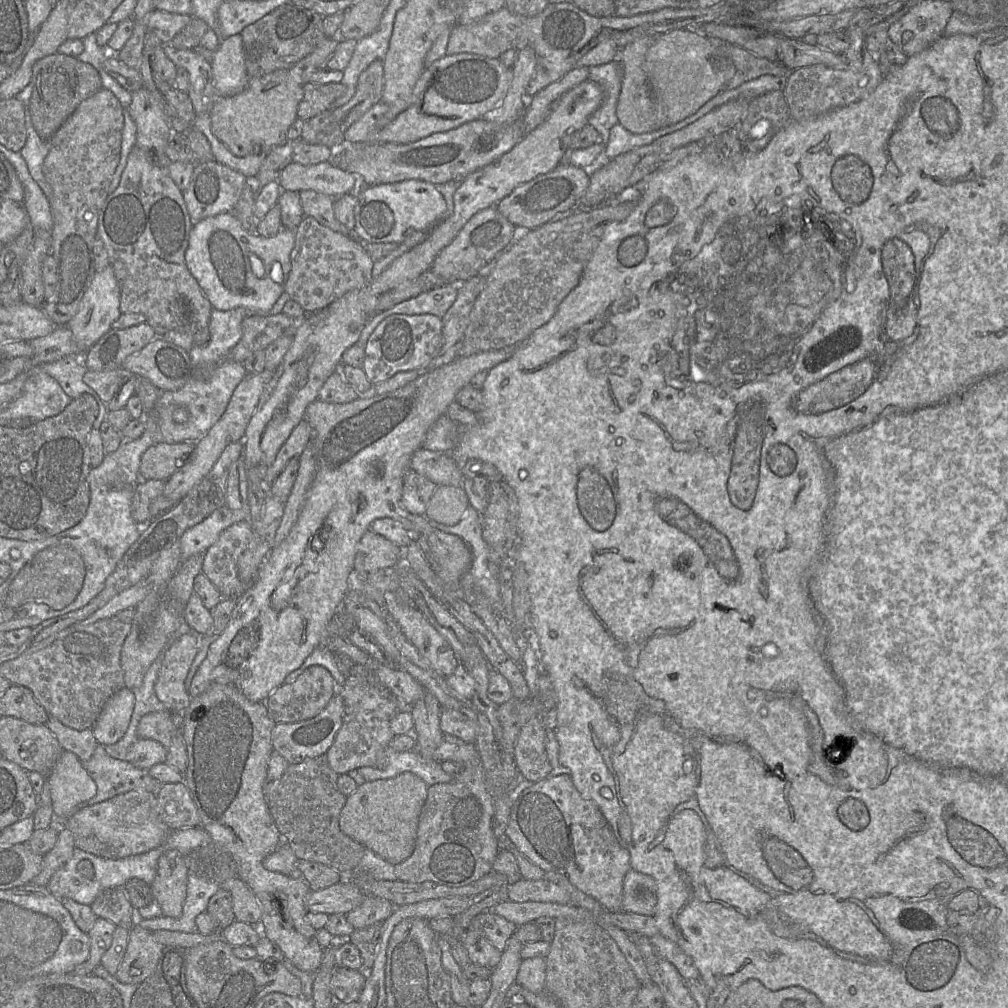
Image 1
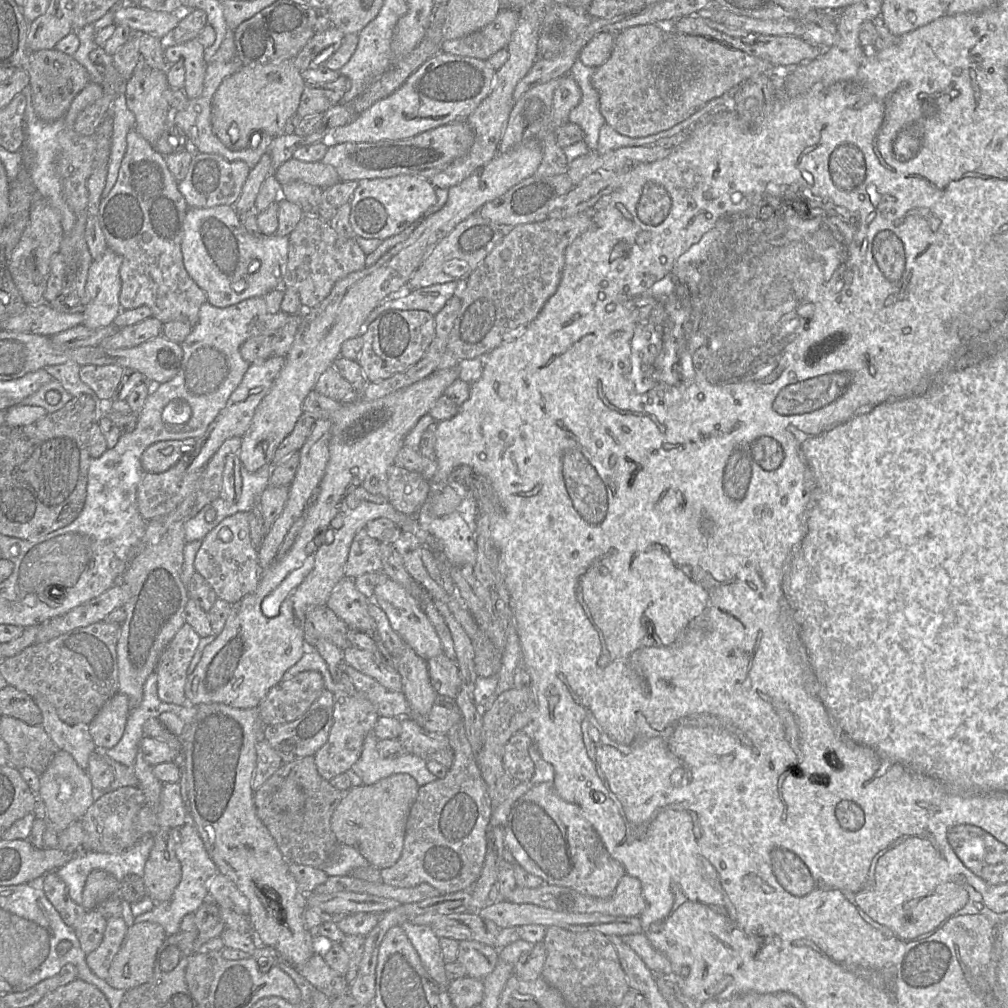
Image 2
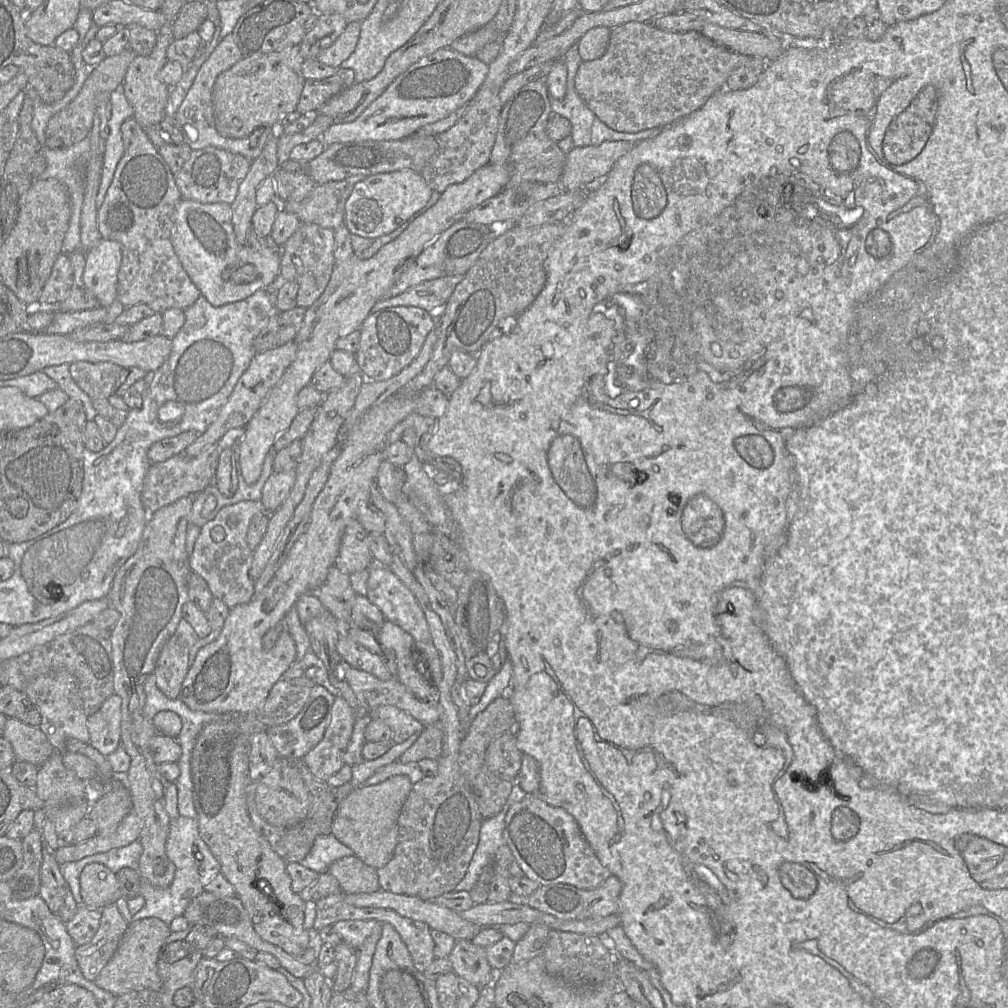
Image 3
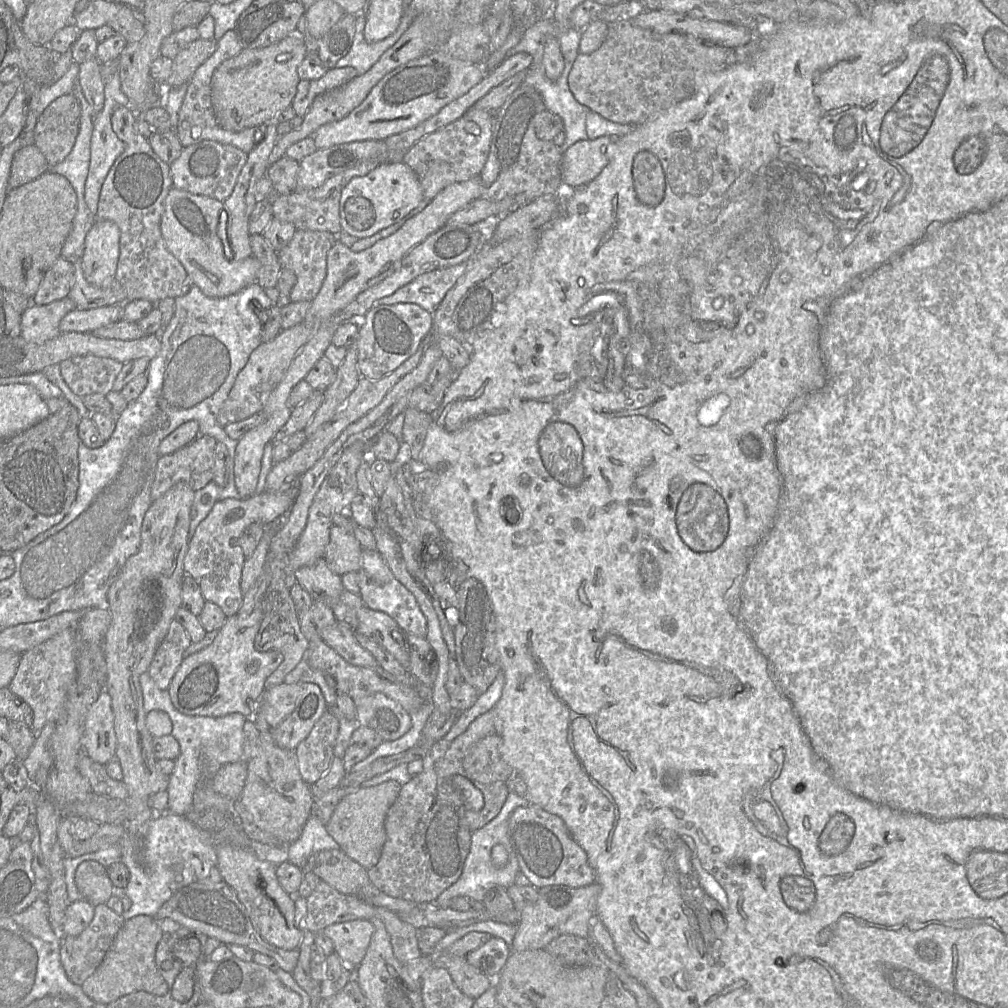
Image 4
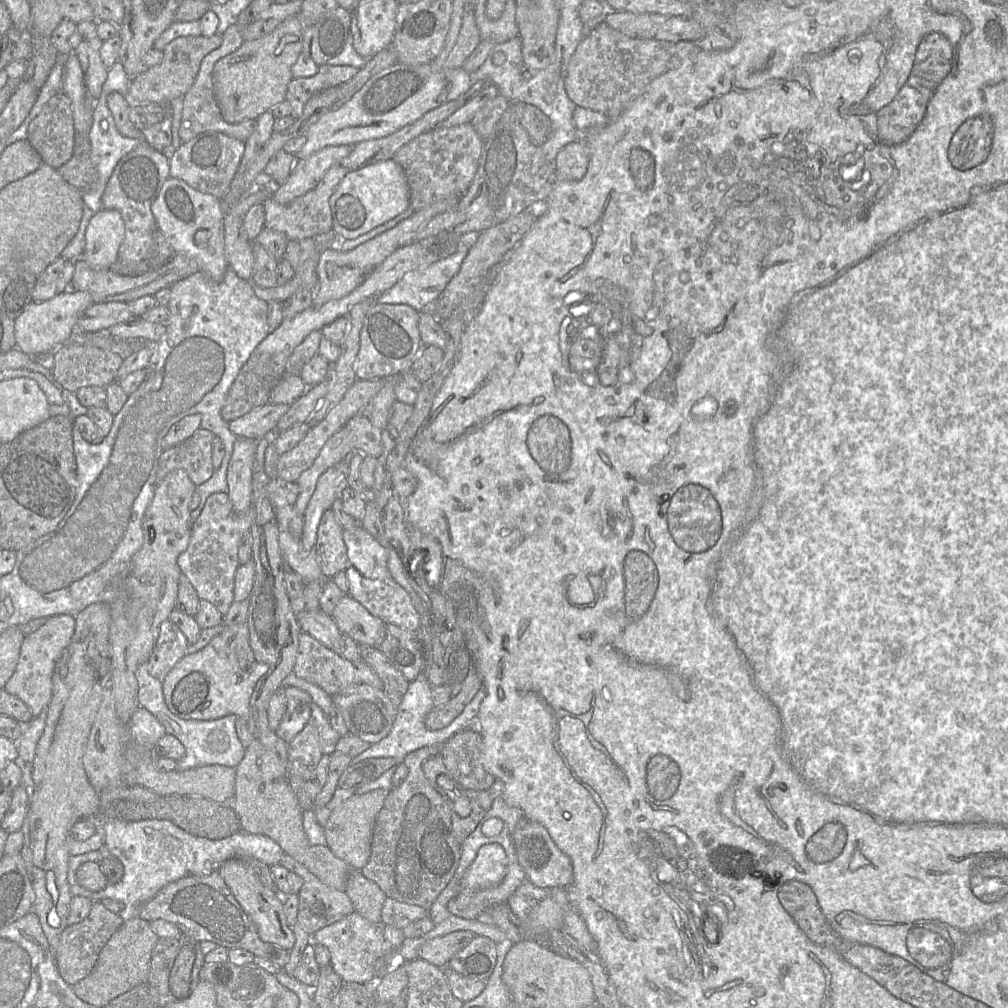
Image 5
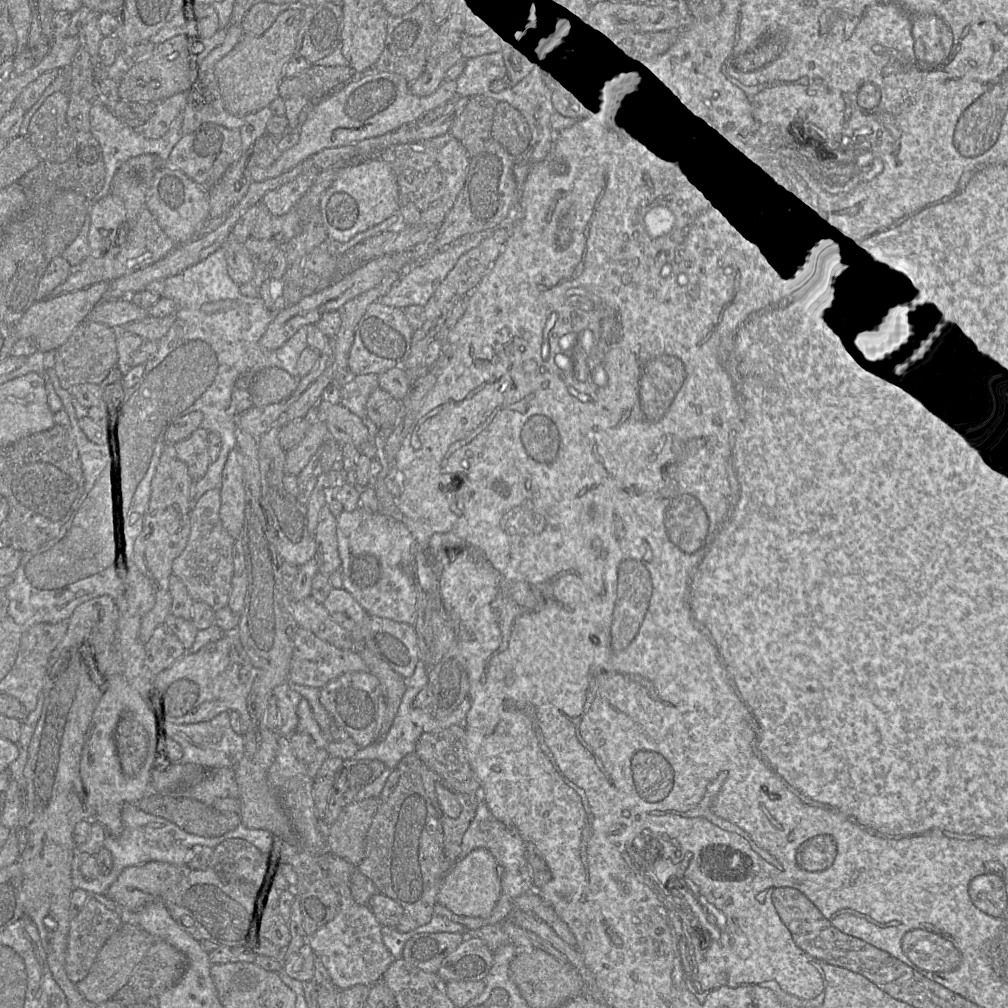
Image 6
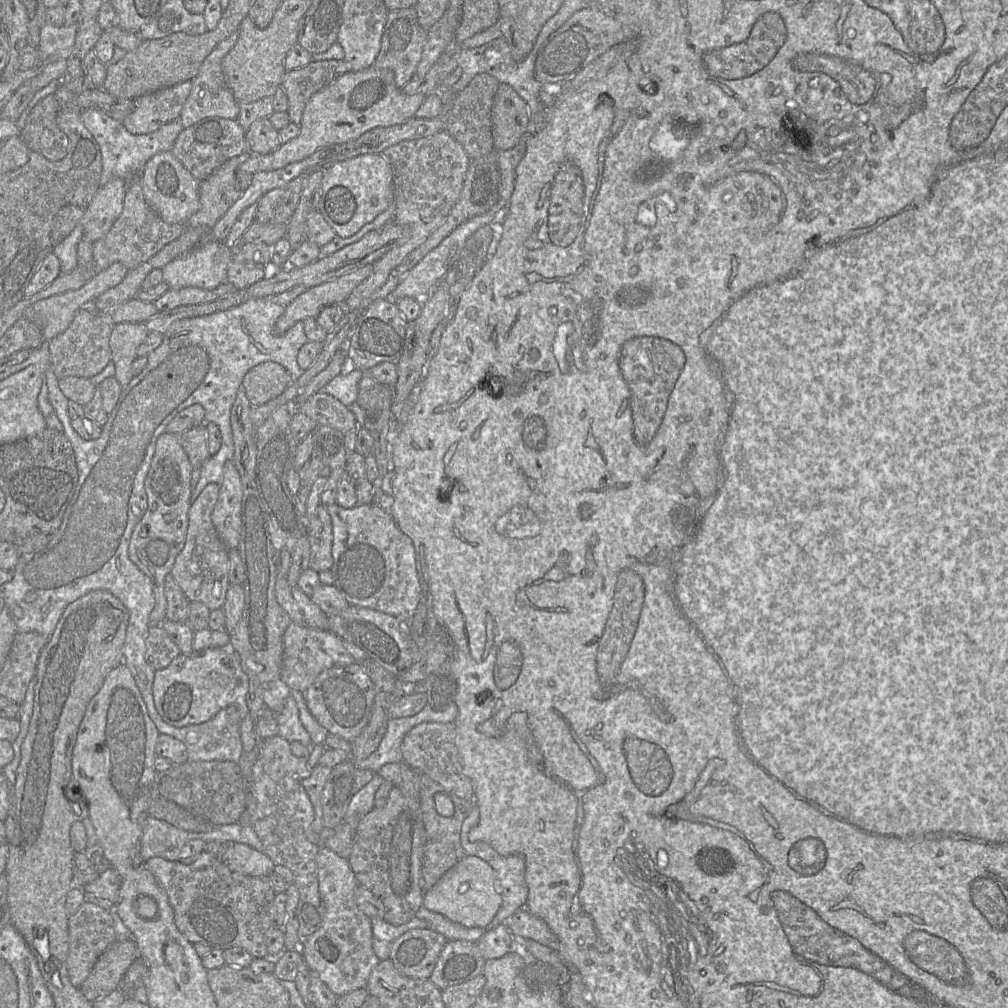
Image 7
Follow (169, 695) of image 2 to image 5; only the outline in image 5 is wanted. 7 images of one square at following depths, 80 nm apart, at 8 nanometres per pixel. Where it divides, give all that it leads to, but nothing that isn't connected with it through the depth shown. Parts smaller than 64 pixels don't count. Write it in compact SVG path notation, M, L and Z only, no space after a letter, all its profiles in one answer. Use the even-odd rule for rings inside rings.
M170 620L161 623L159 636L147 661L150 674L161 682L185 656L189 643L184 633Z

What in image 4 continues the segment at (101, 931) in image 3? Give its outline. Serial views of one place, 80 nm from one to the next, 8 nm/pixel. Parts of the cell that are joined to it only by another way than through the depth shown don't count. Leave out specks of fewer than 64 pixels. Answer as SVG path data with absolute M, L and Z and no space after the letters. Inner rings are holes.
M106 904L94 907L94 917L90 924L78 936L63 936L60 946L60 959L66 975L76 985L81 985L102 963L115 936L123 926L123 917Z

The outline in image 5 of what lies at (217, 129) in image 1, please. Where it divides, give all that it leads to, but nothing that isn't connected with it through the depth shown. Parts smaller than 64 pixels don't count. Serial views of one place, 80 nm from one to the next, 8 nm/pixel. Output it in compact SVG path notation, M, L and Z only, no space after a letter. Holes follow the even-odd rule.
M289 17L267 35L244 41L236 51L216 62L213 69L214 94L226 122L235 124L256 120L285 100L288 84L293 79L291 68L302 53L302 30L301 18Z

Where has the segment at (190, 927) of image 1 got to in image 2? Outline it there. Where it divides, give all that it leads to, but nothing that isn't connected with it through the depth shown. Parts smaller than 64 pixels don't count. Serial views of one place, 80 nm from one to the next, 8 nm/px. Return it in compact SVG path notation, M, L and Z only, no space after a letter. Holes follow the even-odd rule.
M189 821L177 831L175 853L181 864L181 881L176 887L172 898L167 902L155 902L154 908L134 917L135 922L154 922L163 927L167 936L180 932L180 924L186 914L197 911L209 898L209 884L218 874L216 864L210 858L195 825Z

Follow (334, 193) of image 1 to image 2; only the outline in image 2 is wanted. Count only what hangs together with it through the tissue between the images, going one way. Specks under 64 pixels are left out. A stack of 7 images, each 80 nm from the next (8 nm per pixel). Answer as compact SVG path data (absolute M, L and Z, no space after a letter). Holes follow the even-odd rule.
M294 158L283 163L276 171L275 177L281 185L302 181L325 189L341 181L333 166L323 162L303 162Z

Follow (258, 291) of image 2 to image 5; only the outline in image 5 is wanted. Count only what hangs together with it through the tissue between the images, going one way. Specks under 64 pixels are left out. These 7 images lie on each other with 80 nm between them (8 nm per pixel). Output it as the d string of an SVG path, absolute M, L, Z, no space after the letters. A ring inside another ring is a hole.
M169 176L151 205L157 227L176 254L196 261L198 270L220 281L229 267L224 255L222 232L224 209L221 200L200 192L181 179Z

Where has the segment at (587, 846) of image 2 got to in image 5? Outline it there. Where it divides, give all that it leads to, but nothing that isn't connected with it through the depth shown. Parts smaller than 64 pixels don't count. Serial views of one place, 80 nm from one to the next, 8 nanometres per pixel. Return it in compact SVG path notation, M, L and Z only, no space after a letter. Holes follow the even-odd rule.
M523 816L513 833L518 863L524 870L527 880L543 889L567 888L573 882L573 866L540 823Z

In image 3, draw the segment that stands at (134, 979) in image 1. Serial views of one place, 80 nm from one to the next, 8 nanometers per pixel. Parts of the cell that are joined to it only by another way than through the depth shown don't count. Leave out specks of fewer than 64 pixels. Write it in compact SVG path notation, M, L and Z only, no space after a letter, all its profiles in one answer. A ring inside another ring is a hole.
M150 917L128 923L117 950L93 981L94 984L115 996L140 989L160 990L162 980L157 972L157 954L170 933L169 926L158 918Z

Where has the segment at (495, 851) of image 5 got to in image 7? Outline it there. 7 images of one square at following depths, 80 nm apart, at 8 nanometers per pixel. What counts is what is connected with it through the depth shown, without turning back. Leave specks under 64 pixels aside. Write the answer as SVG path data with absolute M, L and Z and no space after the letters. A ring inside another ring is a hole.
M467 856L447 871L423 898L423 907L466 928L485 928L496 916L502 899L496 891L493 868L476 856Z

